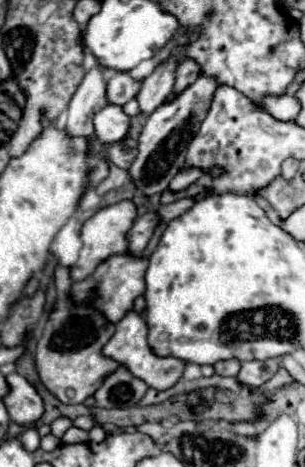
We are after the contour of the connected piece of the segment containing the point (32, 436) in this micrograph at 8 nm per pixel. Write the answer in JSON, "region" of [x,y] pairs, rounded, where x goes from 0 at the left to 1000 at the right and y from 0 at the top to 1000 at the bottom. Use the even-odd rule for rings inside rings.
{"region":[[[98,914],[98,919],[85,919],[72,927],[66,944],[72,944],[72,953],[79,953],[85,966],[118,966],[125,953],[131,953],[131,931],[125,931],[125,923],[111,914]]]}

